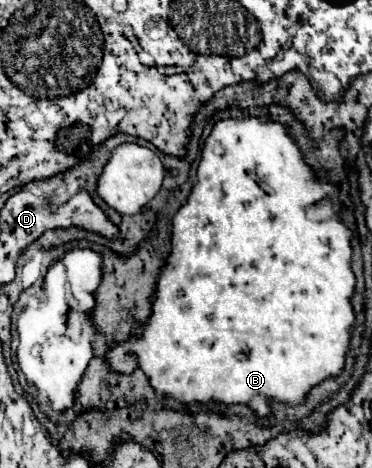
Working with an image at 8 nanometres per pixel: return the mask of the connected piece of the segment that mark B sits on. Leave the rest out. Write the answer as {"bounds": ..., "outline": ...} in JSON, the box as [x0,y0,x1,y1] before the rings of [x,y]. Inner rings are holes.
{"bounds":[106,118,356,416],"outline":[[[244,118],[244,120],[222,120],[222,122],[218,122],[218,124],[216,124],[216,126],[214,126],[214,128],[212,128],[212,134],[210,134],[210,138],[208,138],[208,140],[206,140],[206,148],[204,148],[204,152],[202,152],[202,160],[200,160],[200,166],[198,166],[198,182],[196,182],[196,184],[194,184],[194,188],[192,188],[192,194],[190,194],[190,198],[188,198],[188,202],[186,202],[186,206],[182,206],[182,208],[180,208],[180,210],[178,210],[178,212],[176,212],[176,216],[174,216],[174,220],[172,220],[172,244],[174,244],[174,250],[172,250],[172,254],[170,254],[170,258],[168,258],[168,262],[166,262],[166,266],[164,266],[164,270],[162,270],[162,276],[160,276],[160,282],[158,282],[158,290],[156,290],[156,294],[154,294],[154,308],[152,308],[152,318],[150,318],[150,320],[148,320],[148,324],[146,324],[146,332],[144,332],[144,338],[142,338],[142,340],[130,340],[130,342],[122,342],[122,344],[118,344],[118,346],[116,346],[116,348],[114,348],[114,350],[112,350],[112,352],[108,352],[108,354],[106,354],[106,360],[108,360],[108,362],[110,362],[110,364],[112,364],[112,368],[114,368],[114,370],[116,370],[116,372],[124,372],[124,374],[130,374],[130,372],[132,372],[132,370],[134,370],[134,368],[136,368],[136,366],[140,366],[140,368],[142,368],[142,370],[144,370],[144,372],[146,372],[146,374],[148,374],[148,376],[150,376],[150,384],[152,384],[152,386],[154,386],[154,388],[156,388],[156,390],[158,390],[158,392],[162,392],[162,394],[168,394],[168,396],[176,396],[176,398],[178,398],[178,400],[182,400],[182,402],[184,402],[184,404],[190,404],[190,402],[208,402],[208,400],[218,400],[218,402],[224,402],[224,404],[232,404],[232,402],[248,402],[248,404],[250,404],[250,406],[252,406],[252,408],[254,408],[254,410],[256,410],[256,412],[258,412],[258,414],[260,414],[260,416],[264,416],[264,414],[266,414],[266,412],[268,412],[268,398],[274,398],[274,400],[282,400],[282,402],[288,402],[288,404],[292,404],[292,406],[296,406],[296,404],[300,404],[300,402],[302,402],[302,400],[304,400],[304,396],[306,396],[306,392],[308,392],[308,390],[310,390],[310,388],[312,388],[312,386],[314,386],[314,384],[320,384],[320,382],[322,382],[322,380],[326,380],[326,378],[332,378],[332,376],[336,376],[336,374],[338,374],[338,372],[340,372],[340,370],[342,370],[342,366],[344,366],[344,354],[346,354],[346,348],[348,348],[348,342],[350,342],[350,332],[348,332],[348,330],[350,330],[350,324],[352,324],[352,322],[354,322],[354,312],[352,312],[352,304],[350,304],[350,296],[352,296],[352,290],[354,290],[354,284],[356,284],[356,278],[354,278],[354,274],[352,274],[352,268],[350,268],[350,256],[352,256],[352,248],[350,248],[350,230],[348,230],[348,228],[346,228],[346,226],[344,226],[344,224],[340,224],[340,222],[338,222],[338,220],[336,220],[336,218],[332,218],[332,216],[330,216],[330,218],[324,218],[324,220],[322,220],[322,222],[318,222],[318,220],[312,220],[312,218],[308,218],[308,214],[305,214],[305,209],[306,209],[306,208],[307,208],[307,207],[308,207],[308,208],[316,208],[316,206],[322,206],[322,202],[326,202],[326,200],[328,200],[328,196],[330,196],[330,195],[331,195],[331,191],[332,191],[332,184],[331,184],[331,183],[329,183],[329,182],[327,182],[327,181],[320,181],[320,180],[318,180],[318,179],[317,179],[317,178],[316,178],[316,176],[315,176],[315,173],[314,173],[314,171],[313,171],[313,170],[310,170],[310,168],[308,168],[308,166],[306,166],[306,164],[304,164],[304,160],[302,160],[302,156],[300,156],[300,150],[298,150],[298,146],[296,146],[296,144],[294,144],[294,142],[292,142],[292,140],[290,140],[290,136],[288,136],[288,134],[286,134],[286,128],[284,128],[284,126],[282,126],[282,124],[280,124],[280,122],[274,122],[274,120],[272,120],[272,118],[266,118],[266,120],[258,120],[258,118]],[[218,147],[221,147],[221,148],[223,148],[223,149],[224,149],[224,153],[225,153],[225,150],[226,150],[226,152],[228,152],[228,154],[232,154],[232,156],[234,156],[234,158],[236,158],[236,160],[240,160],[240,164],[242,164],[242,166],[244,166],[244,168],[246,168],[246,170],[247,170],[247,173],[248,173],[248,174],[249,174],[249,175],[250,175],[250,176],[251,176],[251,177],[252,177],[252,173],[254,173],[254,174],[255,174],[255,175],[256,175],[256,176],[257,176],[257,178],[258,178],[258,179],[259,179],[259,180],[260,180],[260,181],[261,181],[261,182],[262,182],[262,183],[263,183],[263,184],[264,184],[264,185],[266,185],[266,186],[267,186],[267,187],[268,187],[268,188],[269,188],[269,192],[268,192],[268,193],[267,193],[267,194],[266,194],[266,192],[264,192],[264,190],[262,190],[262,188],[260,188],[260,186],[258,186],[258,184],[256,184],[256,182],[254,182],[254,180],[252,180],[252,178],[250,178],[250,176],[248,176],[248,174],[246,174],[246,170],[244,170],[244,168],[240,168],[240,164],[238,164],[238,162],[236,162],[236,160],[232,160],[232,158],[226,158],[226,156],[218,156],[218,154],[216,154],[216,148],[218,148]]]}

